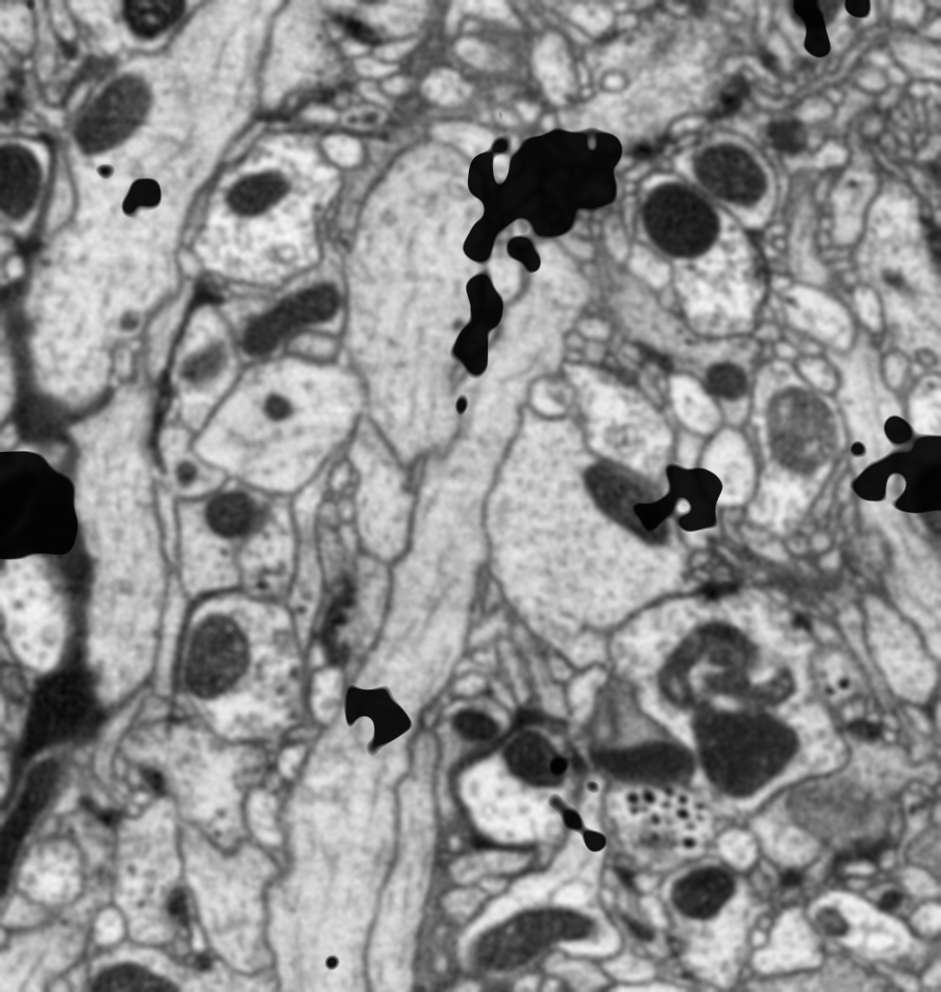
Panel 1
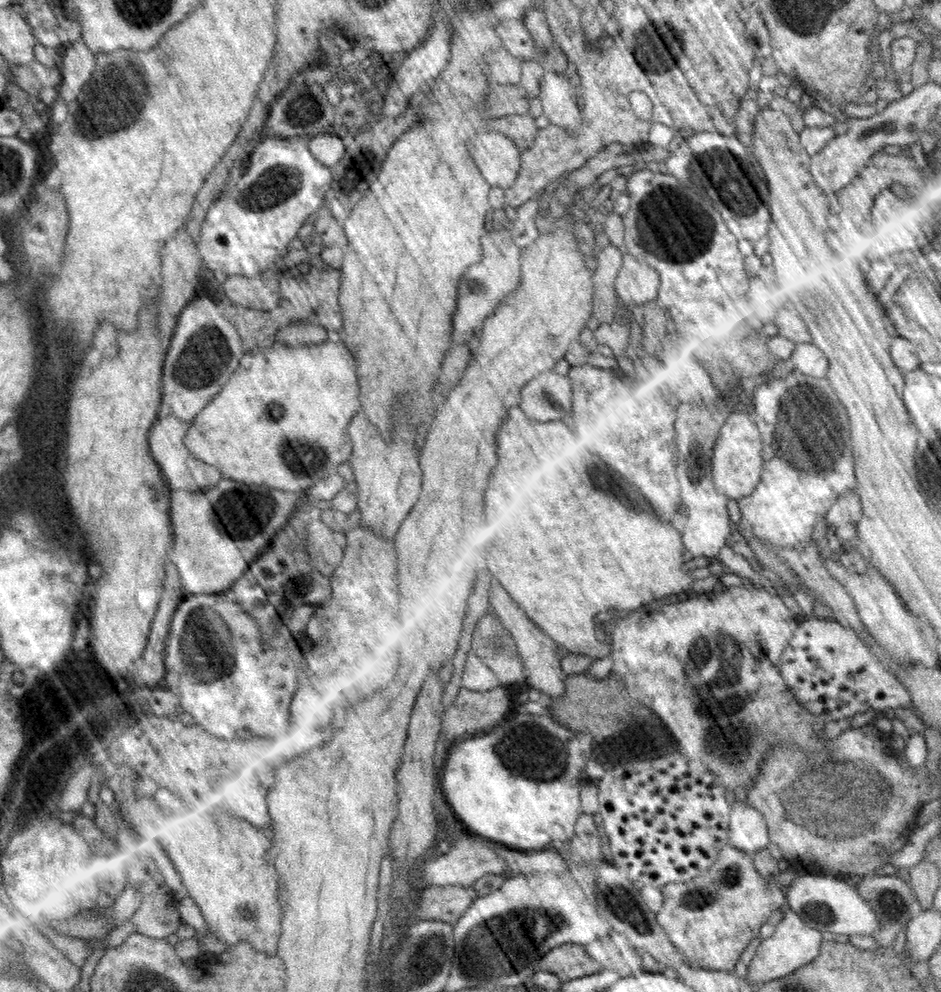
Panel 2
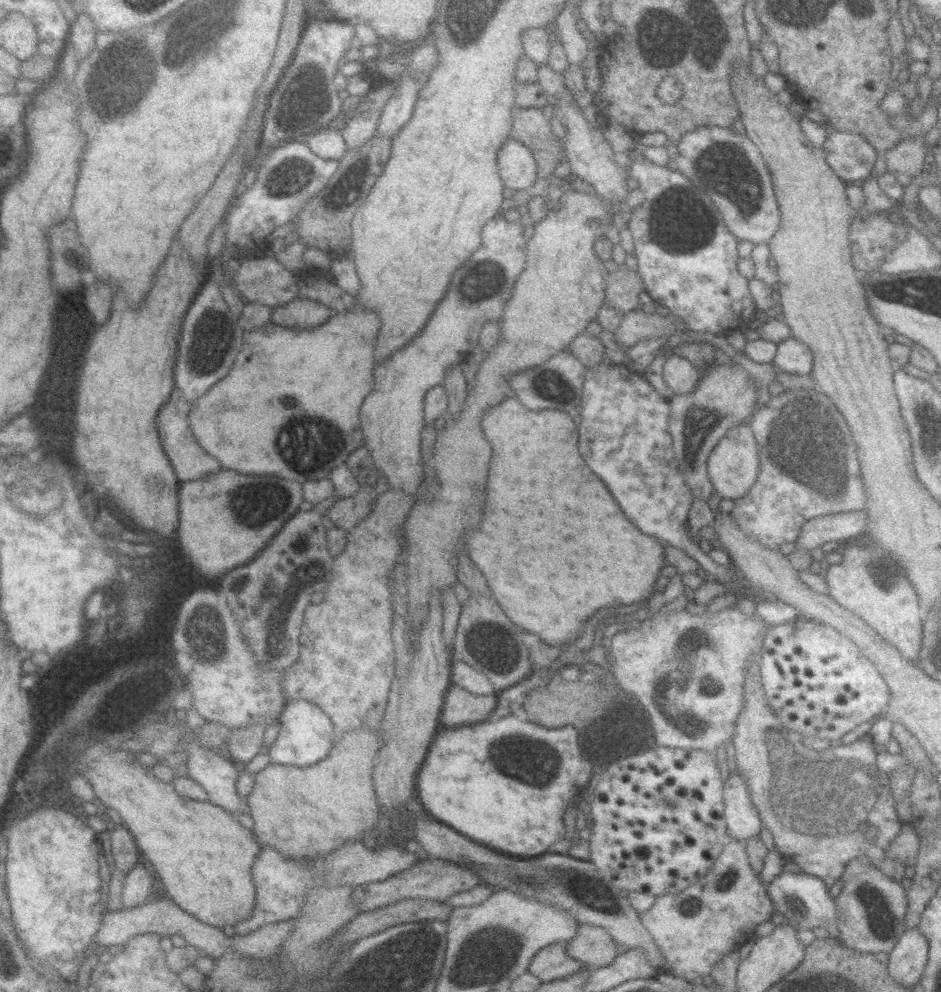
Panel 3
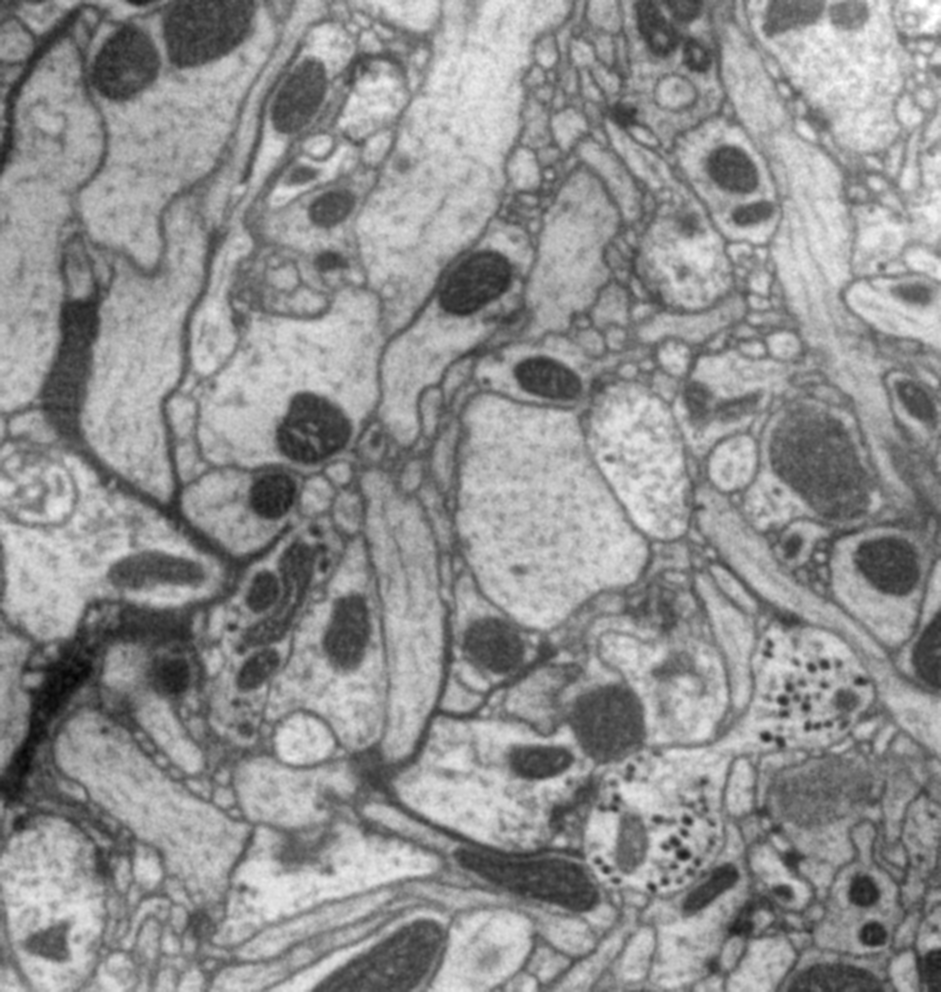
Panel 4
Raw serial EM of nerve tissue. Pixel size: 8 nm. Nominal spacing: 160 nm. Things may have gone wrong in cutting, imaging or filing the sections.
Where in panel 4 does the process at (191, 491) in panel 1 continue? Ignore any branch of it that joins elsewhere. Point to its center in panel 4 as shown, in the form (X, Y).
(180, 410)

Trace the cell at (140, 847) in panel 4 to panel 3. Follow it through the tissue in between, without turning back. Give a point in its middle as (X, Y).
(138, 887)

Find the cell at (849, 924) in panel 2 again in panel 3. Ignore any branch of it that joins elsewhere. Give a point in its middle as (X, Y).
(803, 899)

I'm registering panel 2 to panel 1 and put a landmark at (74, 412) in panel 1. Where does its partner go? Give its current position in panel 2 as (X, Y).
(68, 417)

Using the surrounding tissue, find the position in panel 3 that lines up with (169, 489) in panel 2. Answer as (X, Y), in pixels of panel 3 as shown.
(175, 484)

